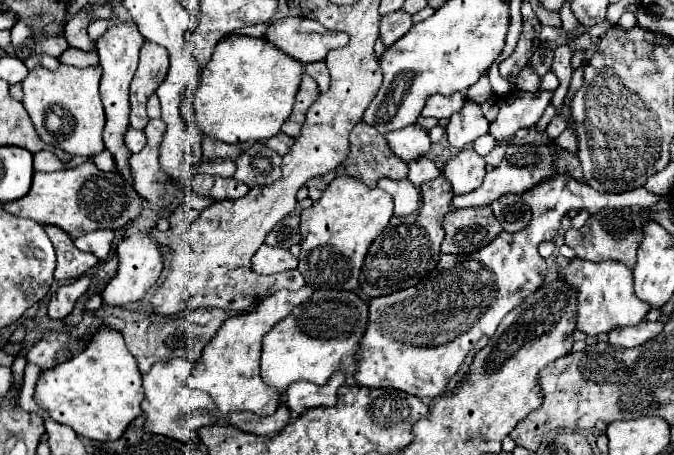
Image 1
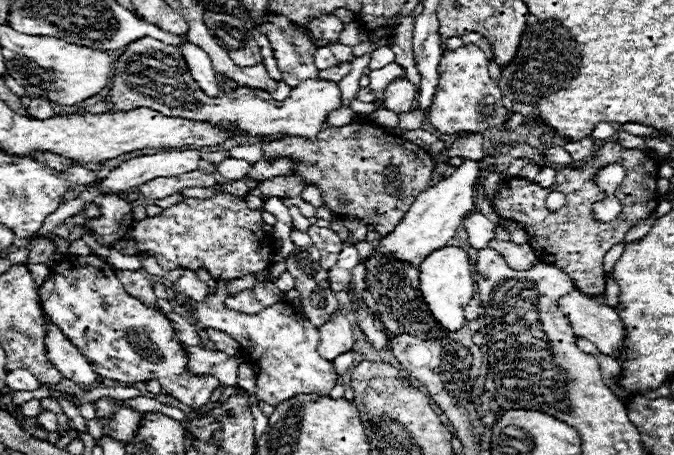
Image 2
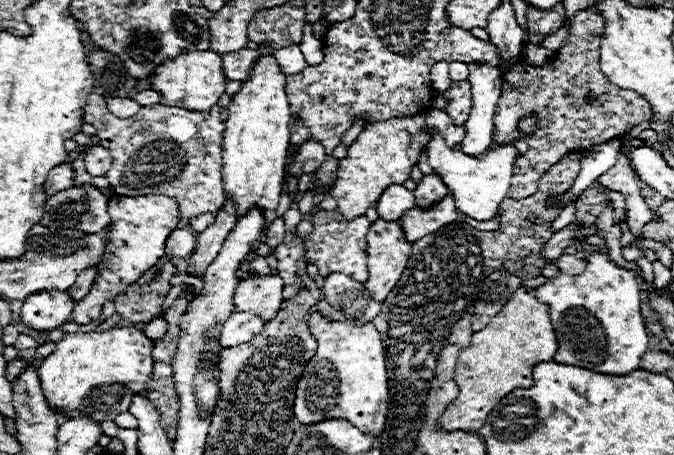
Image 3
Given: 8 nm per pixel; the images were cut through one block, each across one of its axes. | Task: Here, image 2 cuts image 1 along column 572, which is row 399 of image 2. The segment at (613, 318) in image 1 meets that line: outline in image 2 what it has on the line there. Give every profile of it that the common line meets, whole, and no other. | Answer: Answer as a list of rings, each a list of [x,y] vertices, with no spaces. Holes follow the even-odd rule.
[[[184,268],[184,274],[172,282],[176,292],[178,306],[184,306],[188,300],[196,304],[194,312],[188,312],[200,330],[212,328],[232,336],[240,344],[240,352],[250,364],[256,366],[256,398],[266,404],[280,404],[296,394],[328,394],[336,384],[336,372],[332,362],[324,360],[316,348],[320,344],[320,332],[310,320],[302,320],[296,308],[288,302],[276,302],[258,314],[242,314],[224,304],[230,296],[226,290],[228,280],[216,282],[216,292],[208,294],[208,286],[196,278],[192,270]]]

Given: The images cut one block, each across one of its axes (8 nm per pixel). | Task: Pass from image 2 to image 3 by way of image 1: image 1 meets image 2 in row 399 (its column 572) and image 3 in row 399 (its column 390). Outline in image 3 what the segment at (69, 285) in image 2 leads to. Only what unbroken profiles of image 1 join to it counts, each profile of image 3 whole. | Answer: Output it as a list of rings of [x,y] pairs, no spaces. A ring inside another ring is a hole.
[[[312,310],[306,316],[310,334],[316,338],[318,348],[312,360],[308,360],[298,386],[296,386],[296,398],[294,398],[294,414],[300,424],[316,424],[322,420],[342,418],[352,422],[356,428],[360,428],[364,434],[378,436],[382,434],[386,414],[388,414],[388,374],[386,374],[386,362],[384,362],[384,346],[380,340],[378,330],[372,324],[354,326],[352,322],[334,322],[326,320],[320,310]]]

